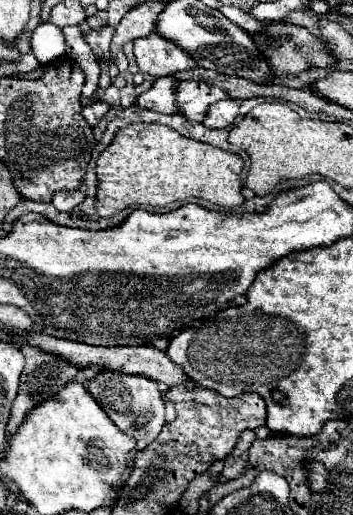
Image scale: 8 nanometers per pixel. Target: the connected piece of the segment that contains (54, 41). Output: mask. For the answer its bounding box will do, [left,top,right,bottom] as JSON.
[32,22,66,64]

